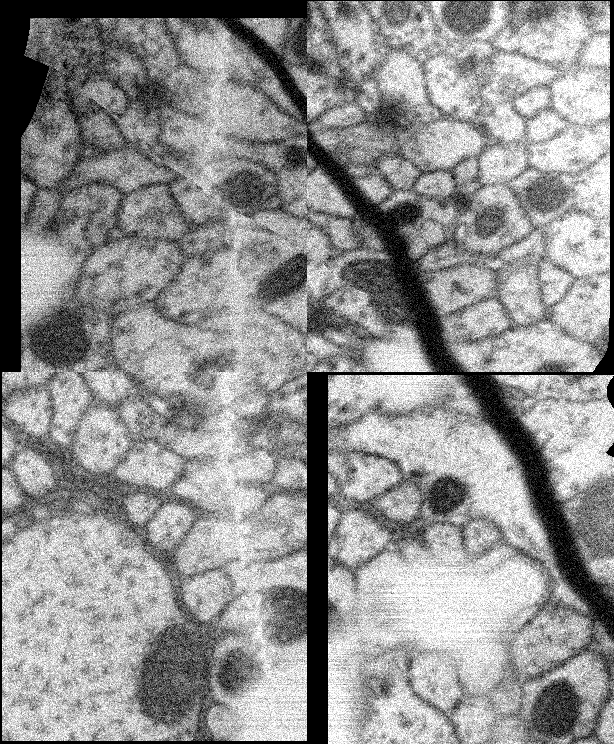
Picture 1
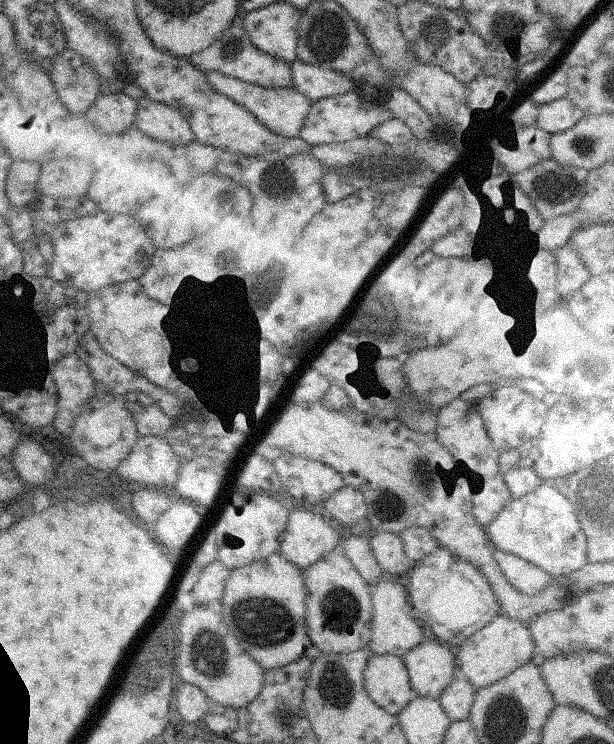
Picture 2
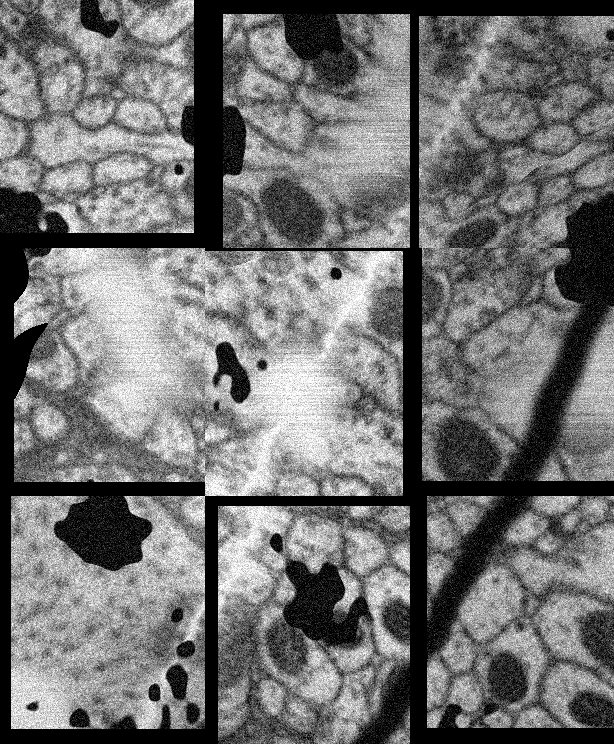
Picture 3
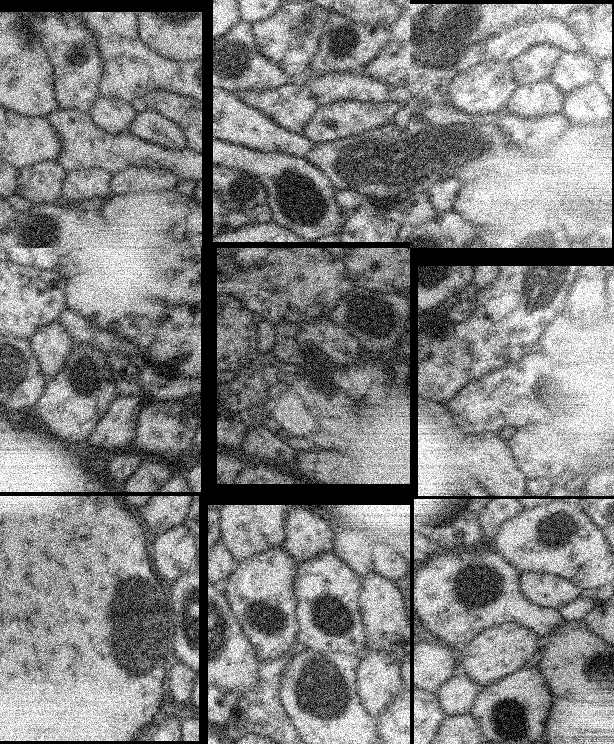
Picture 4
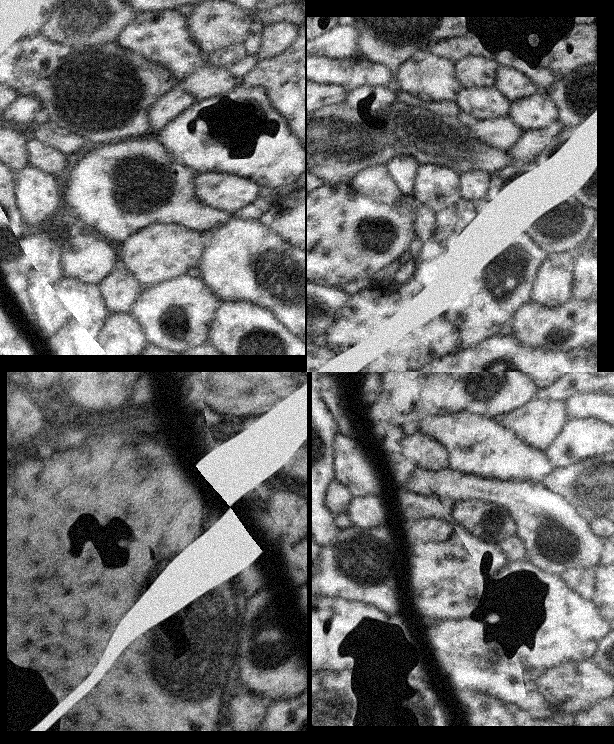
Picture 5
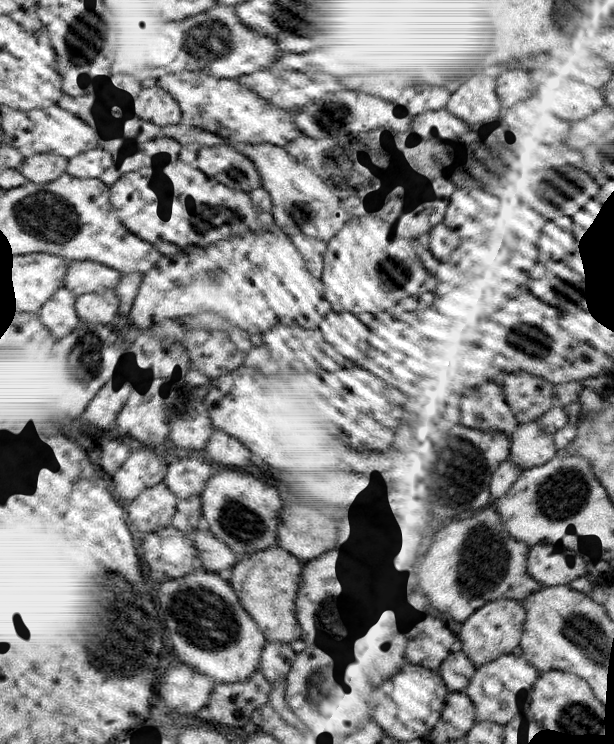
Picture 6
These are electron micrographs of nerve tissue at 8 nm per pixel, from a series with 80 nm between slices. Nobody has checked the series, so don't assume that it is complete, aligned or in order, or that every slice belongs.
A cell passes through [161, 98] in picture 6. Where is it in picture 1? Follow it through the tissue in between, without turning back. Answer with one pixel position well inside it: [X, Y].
[187, 135]

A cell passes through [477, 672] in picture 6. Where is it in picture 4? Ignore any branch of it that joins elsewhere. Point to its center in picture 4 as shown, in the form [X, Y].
[512, 709]

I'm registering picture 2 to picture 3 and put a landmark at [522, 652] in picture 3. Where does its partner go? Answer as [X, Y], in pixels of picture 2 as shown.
[522, 695]

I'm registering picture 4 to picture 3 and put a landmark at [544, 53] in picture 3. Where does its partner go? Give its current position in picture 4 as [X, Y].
[519, 17]

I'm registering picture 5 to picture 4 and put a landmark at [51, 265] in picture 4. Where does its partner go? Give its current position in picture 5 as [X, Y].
[379, 606]

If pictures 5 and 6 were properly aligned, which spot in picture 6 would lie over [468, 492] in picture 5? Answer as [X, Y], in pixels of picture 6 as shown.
[206, 146]

